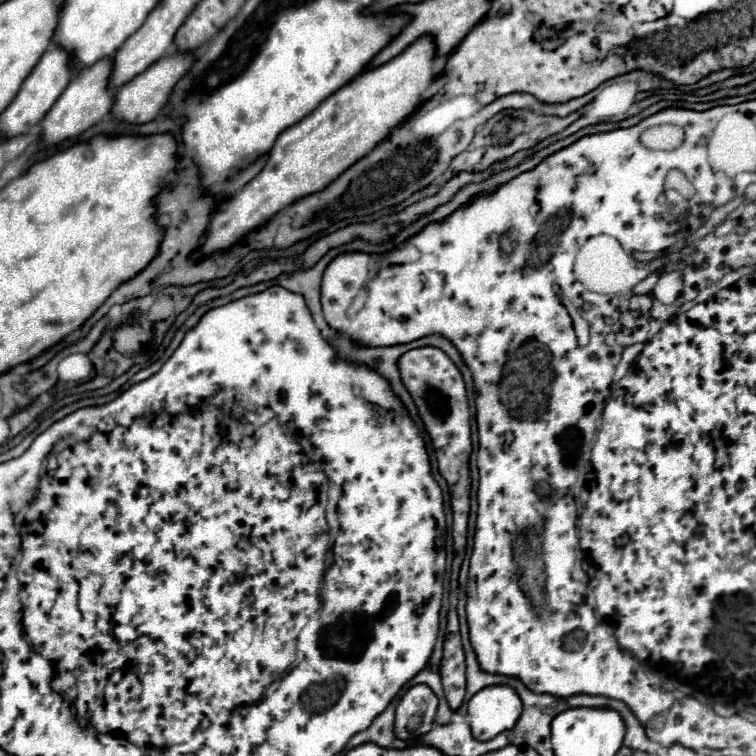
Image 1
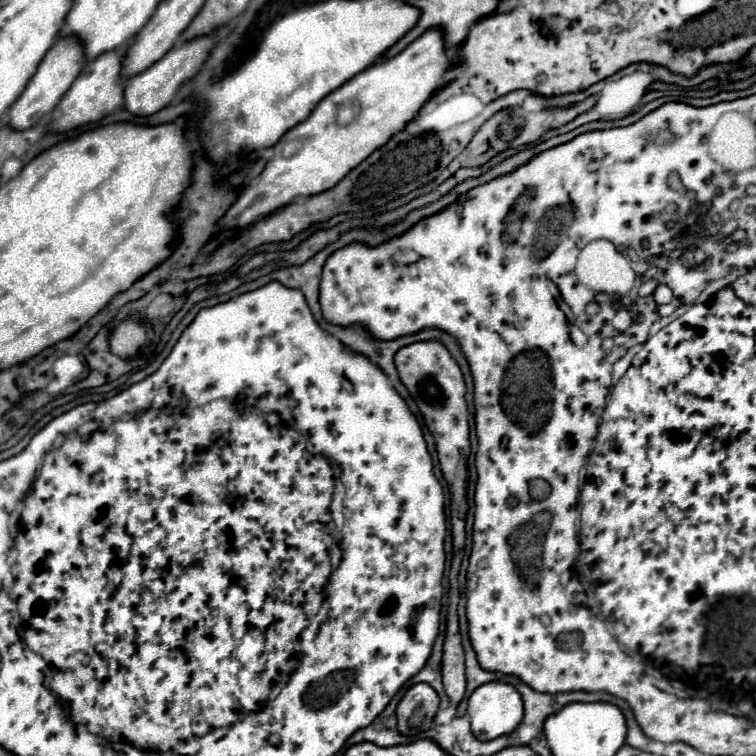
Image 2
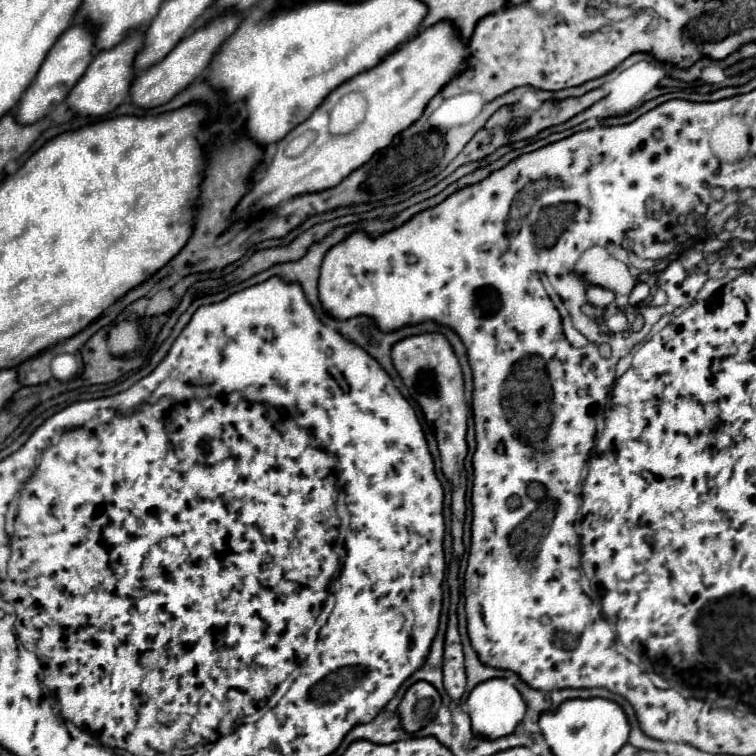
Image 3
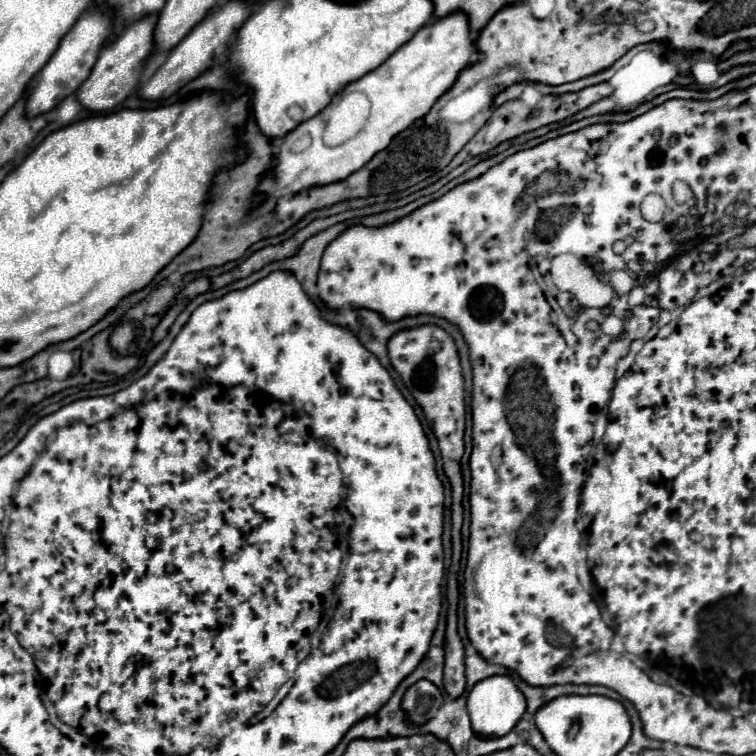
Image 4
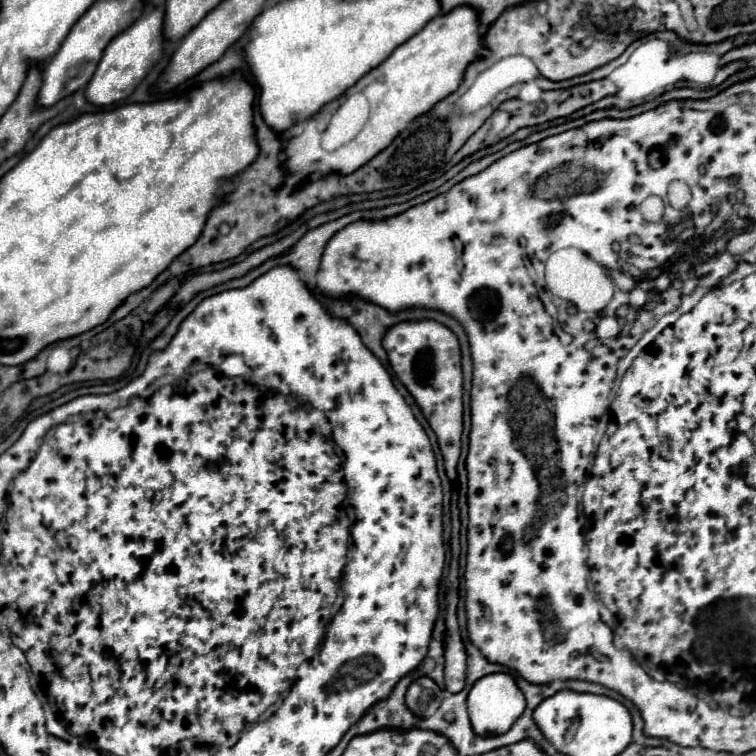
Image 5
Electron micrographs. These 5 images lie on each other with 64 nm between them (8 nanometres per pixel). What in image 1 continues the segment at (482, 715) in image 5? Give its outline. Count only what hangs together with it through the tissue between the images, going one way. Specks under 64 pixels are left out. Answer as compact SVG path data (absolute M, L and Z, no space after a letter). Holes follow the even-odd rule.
M488 686L468 702L468 720L476 740L492 740L500 732L512 730L520 718L520 696L508 686Z

